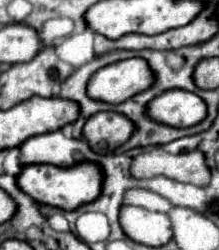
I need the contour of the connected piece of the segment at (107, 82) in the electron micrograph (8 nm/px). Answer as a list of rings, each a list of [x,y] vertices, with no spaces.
[[[131,57],[99,69],[91,77],[87,93],[97,101],[123,103],[131,95],[137,95],[139,91],[151,87],[151,79],[155,79],[155,75],[151,75],[151,67],[147,67],[147,61]]]

